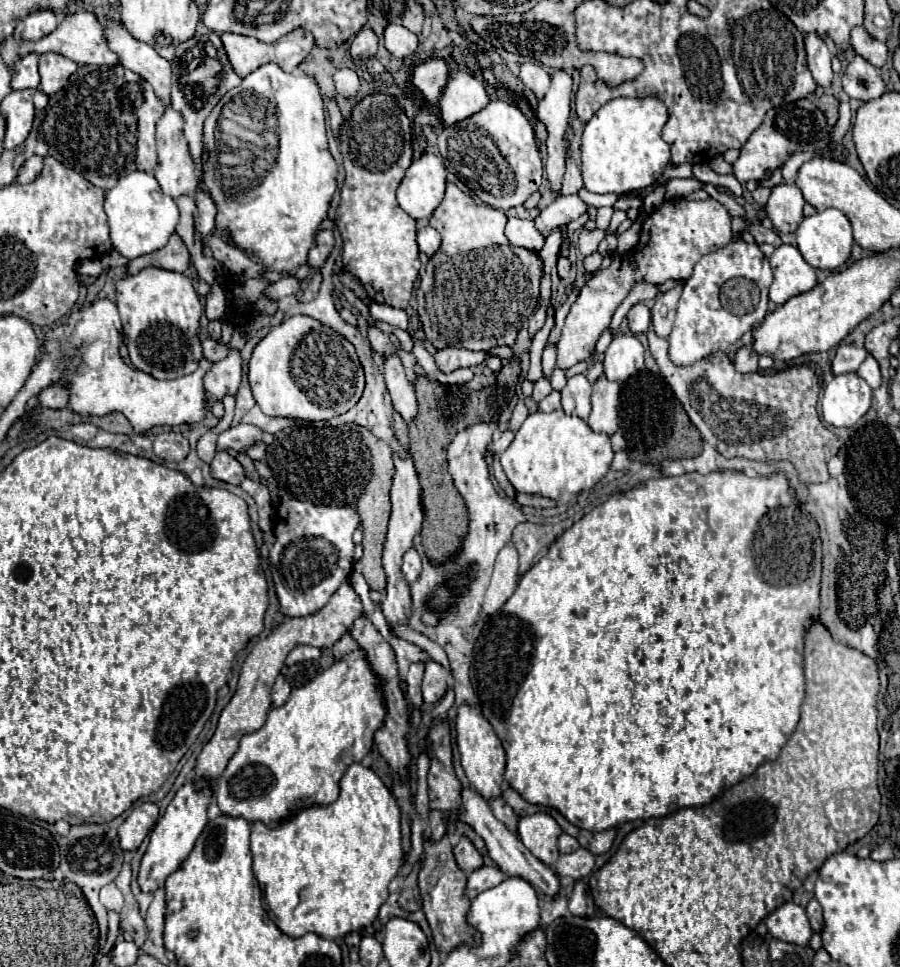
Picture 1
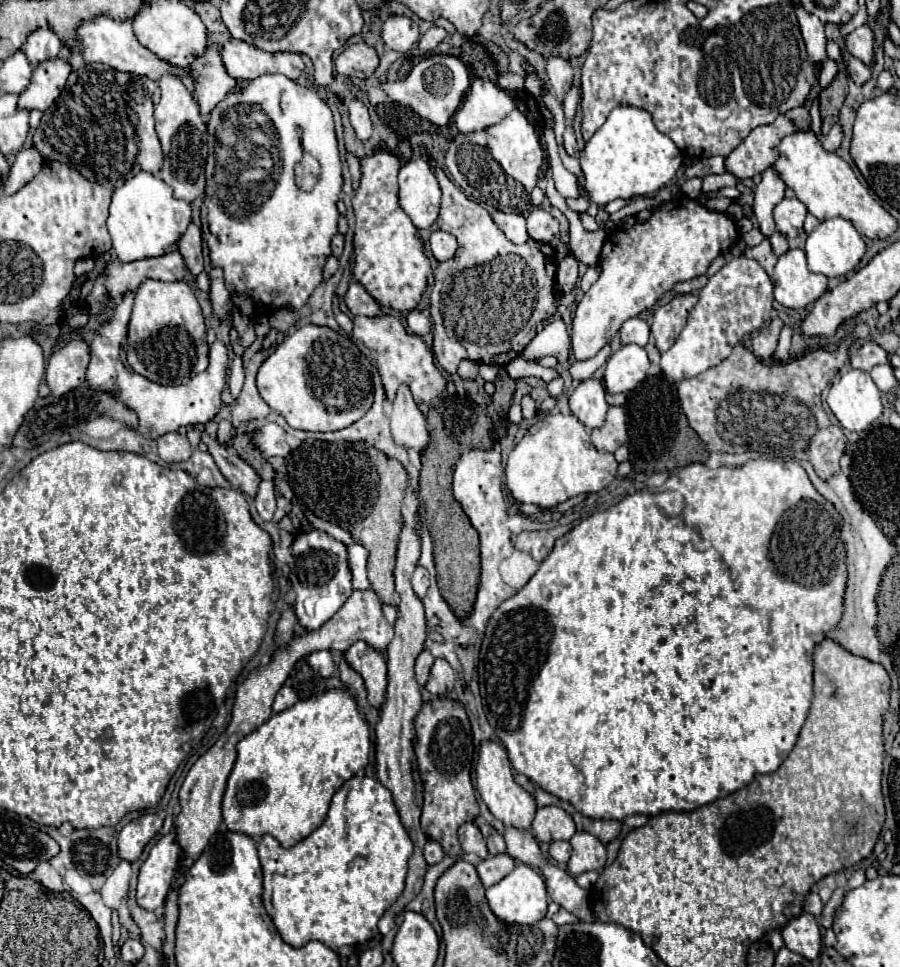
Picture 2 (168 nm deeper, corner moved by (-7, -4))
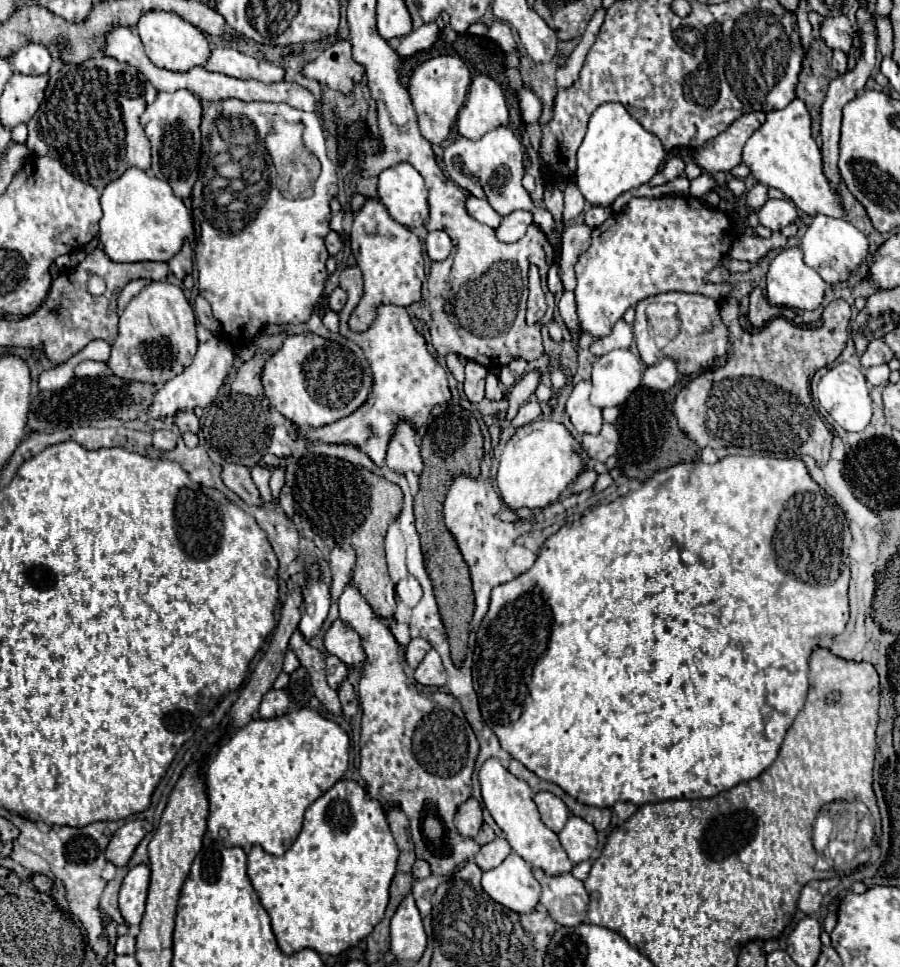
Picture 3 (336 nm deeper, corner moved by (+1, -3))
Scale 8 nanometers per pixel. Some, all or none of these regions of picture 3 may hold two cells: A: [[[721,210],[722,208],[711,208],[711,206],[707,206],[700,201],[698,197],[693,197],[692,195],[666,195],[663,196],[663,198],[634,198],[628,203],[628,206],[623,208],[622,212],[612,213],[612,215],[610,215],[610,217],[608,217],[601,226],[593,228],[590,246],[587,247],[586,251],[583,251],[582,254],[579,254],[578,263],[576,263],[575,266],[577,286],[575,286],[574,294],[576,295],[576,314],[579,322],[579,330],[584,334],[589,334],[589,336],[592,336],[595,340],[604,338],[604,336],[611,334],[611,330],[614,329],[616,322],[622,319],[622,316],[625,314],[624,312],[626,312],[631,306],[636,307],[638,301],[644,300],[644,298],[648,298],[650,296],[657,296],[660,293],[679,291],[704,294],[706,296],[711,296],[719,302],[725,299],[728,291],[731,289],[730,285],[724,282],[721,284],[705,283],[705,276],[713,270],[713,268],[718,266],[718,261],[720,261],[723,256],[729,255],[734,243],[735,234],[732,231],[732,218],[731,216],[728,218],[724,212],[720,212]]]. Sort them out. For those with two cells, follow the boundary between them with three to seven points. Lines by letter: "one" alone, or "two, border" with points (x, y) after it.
A: one

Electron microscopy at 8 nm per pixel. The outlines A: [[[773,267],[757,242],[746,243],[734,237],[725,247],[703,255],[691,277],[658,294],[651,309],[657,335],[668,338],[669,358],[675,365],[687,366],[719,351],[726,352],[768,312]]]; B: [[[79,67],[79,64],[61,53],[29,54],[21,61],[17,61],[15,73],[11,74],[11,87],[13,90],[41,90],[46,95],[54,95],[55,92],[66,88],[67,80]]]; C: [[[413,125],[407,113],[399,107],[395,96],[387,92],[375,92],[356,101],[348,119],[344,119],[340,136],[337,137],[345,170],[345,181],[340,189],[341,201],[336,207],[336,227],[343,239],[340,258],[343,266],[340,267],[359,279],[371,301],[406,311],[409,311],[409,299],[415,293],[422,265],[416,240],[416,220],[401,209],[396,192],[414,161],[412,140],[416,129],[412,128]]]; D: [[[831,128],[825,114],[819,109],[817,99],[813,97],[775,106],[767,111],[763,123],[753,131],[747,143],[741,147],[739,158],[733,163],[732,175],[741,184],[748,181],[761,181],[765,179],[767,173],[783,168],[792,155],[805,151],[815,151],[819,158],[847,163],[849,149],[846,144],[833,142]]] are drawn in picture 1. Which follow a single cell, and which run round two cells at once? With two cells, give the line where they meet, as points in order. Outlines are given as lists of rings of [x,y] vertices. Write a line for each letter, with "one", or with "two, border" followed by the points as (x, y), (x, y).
A: two, border (683, 283), (675, 310), (668, 337)
B: two, border (39, 55), (37, 68), (40, 74), (40, 82), (37, 87), (38, 89)
C: one
D: one

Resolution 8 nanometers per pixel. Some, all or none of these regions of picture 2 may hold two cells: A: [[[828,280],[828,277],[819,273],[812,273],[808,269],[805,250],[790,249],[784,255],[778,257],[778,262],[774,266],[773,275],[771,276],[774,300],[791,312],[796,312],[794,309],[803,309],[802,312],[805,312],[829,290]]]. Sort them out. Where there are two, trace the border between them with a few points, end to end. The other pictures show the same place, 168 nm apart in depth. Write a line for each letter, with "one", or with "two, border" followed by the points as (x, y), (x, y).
A: one

